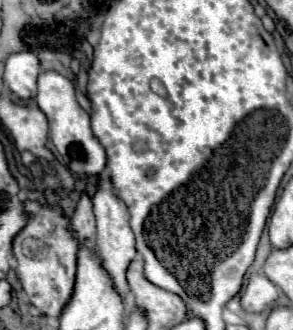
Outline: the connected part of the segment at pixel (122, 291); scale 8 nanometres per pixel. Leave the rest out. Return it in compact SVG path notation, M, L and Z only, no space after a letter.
M102 178L98 182L98 190L94 194L94 216L96 216L96 224L98 224L98 248L96 254L102 260L104 270L108 272L114 290L122 296L122 300L128 294L128 282L126 282L126 268L132 262L132 258L136 256L136 240L134 234L128 226L128 208L116 198L110 180Z

